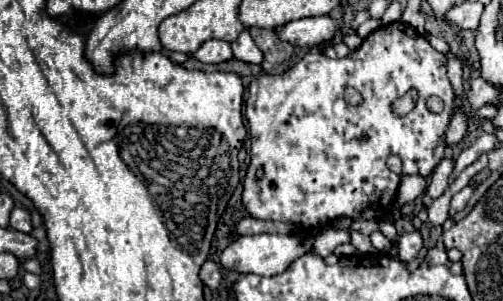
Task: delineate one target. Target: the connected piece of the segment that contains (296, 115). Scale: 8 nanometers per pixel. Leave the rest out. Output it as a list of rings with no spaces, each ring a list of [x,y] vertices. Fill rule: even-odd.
[[[403,21],[381,25],[367,39],[363,39],[359,49],[343,59],[329,59],[327,55],[315,51],[307,53],[299,63],[281,75],[265,73],[253,79],[245,111],[251,137],[251,163],[243,183],[243,207],[255,219],[297,225],[297,233],[303,235],[317,235],[339,217],[349,217],[353,221],[389,217],[401,179],[405,175],[421,175],[427,179],[445,157],[445,131],[453,117],[453,97],[445,55],[433,49],[423,35]],[[345,87],[355,87],[363,95],[363,103],[357,107],[347,105],[343,99]],[[409,89],[417,89],[419,95],[415,109],[405,117],[395,117],[391,103]],[[431,95],[445,101],[445,109],[441,113],[431,113],[425,107],[425,101]],[[389,155],[397,155],[401,159],[401,175],[389,171]],[[257,169],[263,169],[261,179],[255,177]]]

